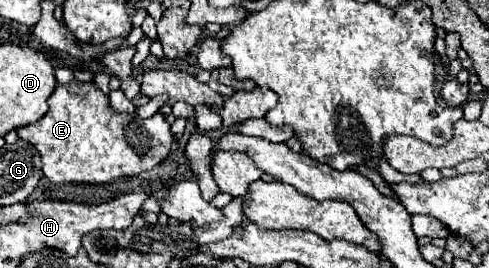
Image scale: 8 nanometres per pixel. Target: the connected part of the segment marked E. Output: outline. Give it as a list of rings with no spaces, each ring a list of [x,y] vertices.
[[[71,80],[69,84],[57,84],[47,104],[49,112],[35,124],[17,128],[17,136],[37,148],[43,160],[43,174],[55,184],[81,184],[81,182],[105,184],[123,176],[137,176],[161,164],[165,156],[171,152],[173,134],[169,130],[169,122],[161,112],[153,114],[151,118],[139,118],[135,112],[133,114],[113,112],[109,96],[105,96],[95,82]]]

